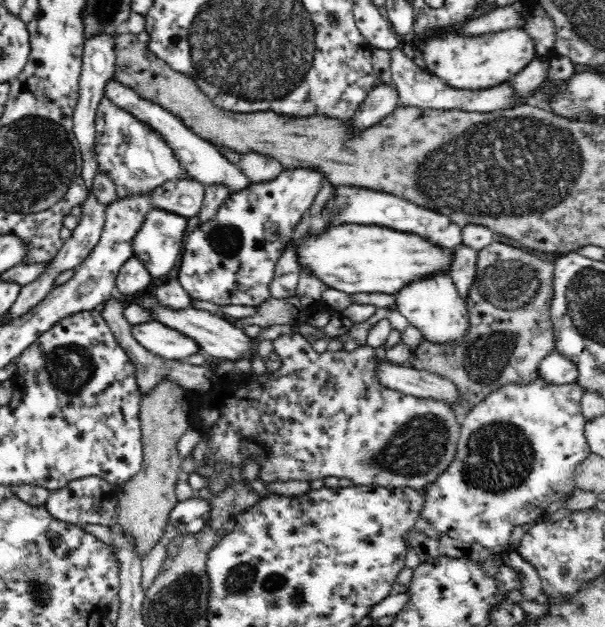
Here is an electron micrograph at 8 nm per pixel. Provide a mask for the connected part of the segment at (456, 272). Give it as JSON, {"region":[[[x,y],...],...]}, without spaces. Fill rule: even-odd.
{"region":[[[462,242],[457,247],[453,247],[451,251],[448,275],[453,279],[457,290],[465,300],[474,283],[478,250]]]}

